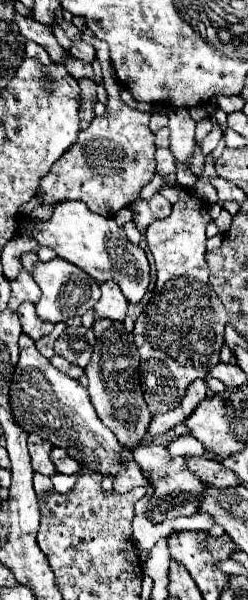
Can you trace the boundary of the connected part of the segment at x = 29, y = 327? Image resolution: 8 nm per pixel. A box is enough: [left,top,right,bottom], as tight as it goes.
[17,302,55,340]

